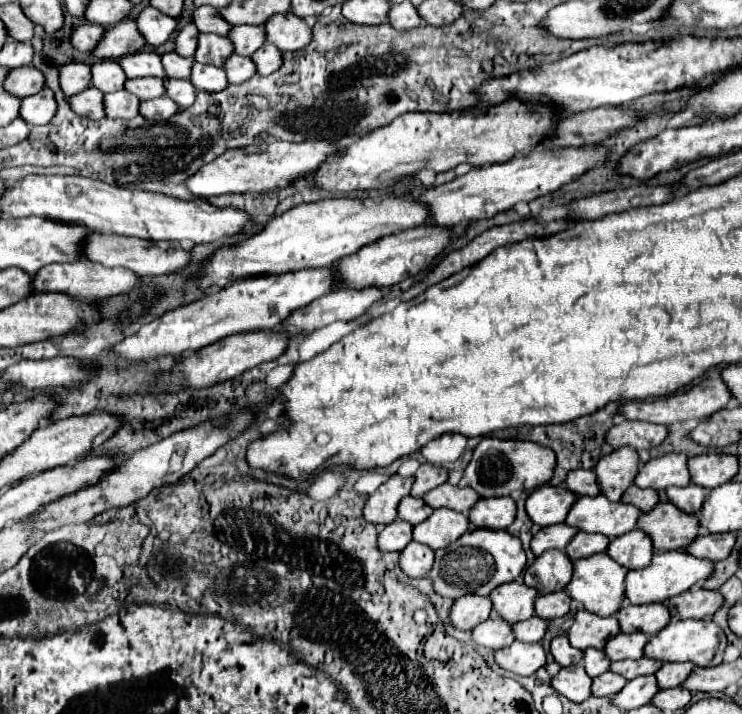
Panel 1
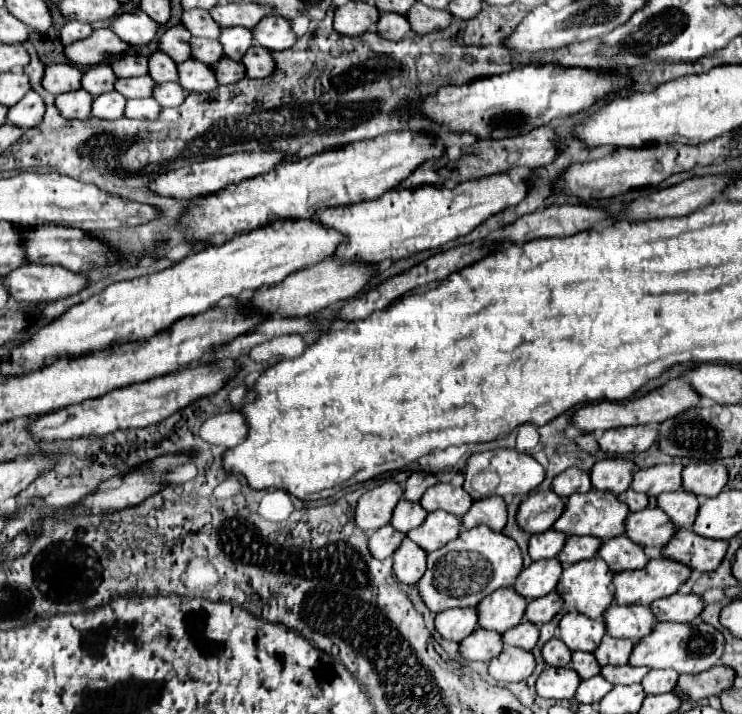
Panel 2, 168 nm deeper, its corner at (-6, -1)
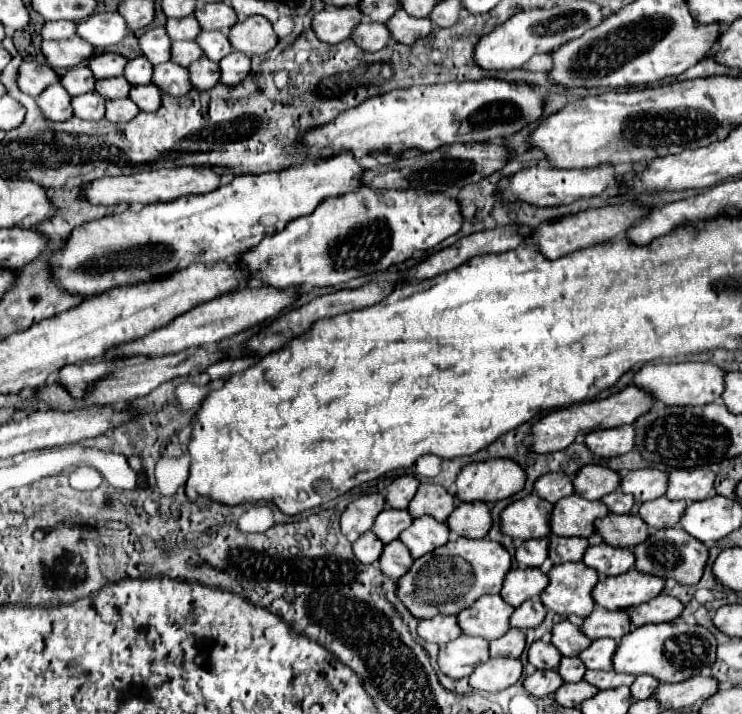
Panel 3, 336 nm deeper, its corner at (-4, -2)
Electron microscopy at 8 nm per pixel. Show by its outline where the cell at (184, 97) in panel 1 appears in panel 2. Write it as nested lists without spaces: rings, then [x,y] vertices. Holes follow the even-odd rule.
[[[162,83],[156,85],[152,97],[160,103],[160,107],[178,107],[184,101],[184,91],[178,83]]]

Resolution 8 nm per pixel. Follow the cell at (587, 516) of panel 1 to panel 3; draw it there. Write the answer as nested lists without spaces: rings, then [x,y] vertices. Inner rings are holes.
[[[578,494],[566,496],[554,504],[554,512],[550,518],[552,534],[556,536],[592,536],[596,532],[594,522],[608,514],[606,504],[600,500],[590,502]]]

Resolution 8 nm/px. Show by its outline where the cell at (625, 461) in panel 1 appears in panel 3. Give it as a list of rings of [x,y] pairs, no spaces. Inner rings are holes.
[[[588,464],[578,470],[574,478],[574,490],[586,500],[602,500],[606,494],[620,488],[620,474],[610,466]]]

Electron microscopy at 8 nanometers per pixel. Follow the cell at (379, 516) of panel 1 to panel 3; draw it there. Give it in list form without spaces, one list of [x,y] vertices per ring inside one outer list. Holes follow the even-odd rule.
[[[372,492],[372,494],[364,494],[358,500],[354,500],[352,504],[348,504],[348,508],[344,510],[342,518],[340,518],[340,526],[342,526],[342,534],[364,534],[372,528],[376,516],[386,508],[386,496]]]

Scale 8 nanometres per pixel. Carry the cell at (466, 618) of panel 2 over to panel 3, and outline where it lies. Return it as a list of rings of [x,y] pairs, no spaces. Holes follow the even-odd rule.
[[[434,616],[430,620],[420,620],[418,636],[426,642],[448,644],[450,640],[462,636],[462,628],[458,626],[456,616]]]

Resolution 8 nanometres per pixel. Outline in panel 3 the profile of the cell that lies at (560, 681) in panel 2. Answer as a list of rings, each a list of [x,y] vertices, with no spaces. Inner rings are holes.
[[[536,670],[532,676],[524,680],[524,688],[528,694],[536,698],[544,698],[554,694],[564,684],[562,676],[558,676],[556,670]]]

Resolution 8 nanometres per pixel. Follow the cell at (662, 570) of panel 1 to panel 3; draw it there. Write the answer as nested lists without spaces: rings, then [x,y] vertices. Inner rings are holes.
[[[632,568],[620,576],[600,578],[592,596],[598,606],[608,610],[628,610],[656,598],[664,590],[664,584],[664,578],[642,574]]]

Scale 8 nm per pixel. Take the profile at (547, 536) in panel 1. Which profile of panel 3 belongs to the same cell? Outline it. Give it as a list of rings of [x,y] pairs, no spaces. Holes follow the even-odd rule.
[[[530,538],[518,544],[516,548],[516,560],[518,566],[542,566],[542,562],[548,558],[548,546],[550,546],[550,538]]]

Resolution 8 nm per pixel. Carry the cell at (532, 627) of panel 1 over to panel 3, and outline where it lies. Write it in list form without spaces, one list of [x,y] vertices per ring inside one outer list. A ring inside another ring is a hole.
[[[510,628],[502,638],[490,642],[490,656],[510,656],[518,658],[526,648],[526,632],[520,628]]]

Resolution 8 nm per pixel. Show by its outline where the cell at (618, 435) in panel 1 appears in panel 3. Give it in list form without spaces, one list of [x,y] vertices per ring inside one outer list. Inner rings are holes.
[[[630,424],[610,428],[610,430],[598,430],[598,432],[592,432],[586,436],[586,446],[596,456],[614,458],[614,456],[622,456],[634,448],[634,436],[636,436],[636,430]]]

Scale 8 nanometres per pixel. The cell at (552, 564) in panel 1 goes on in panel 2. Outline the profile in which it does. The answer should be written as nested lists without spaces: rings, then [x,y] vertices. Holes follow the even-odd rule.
[[[540,559],[520,571],[514,589],[518,595],[532,601],[552,593],[556,589],[560,575],[562,575],[562,565],[558,559]]]

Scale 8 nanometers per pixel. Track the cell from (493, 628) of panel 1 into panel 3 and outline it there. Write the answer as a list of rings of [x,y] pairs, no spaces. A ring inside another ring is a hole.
[[[460,636],[440,650],[438,664],[446,676],[456,680],[469,676],[478,664],[484,664],[488,658],[488,640]]]

